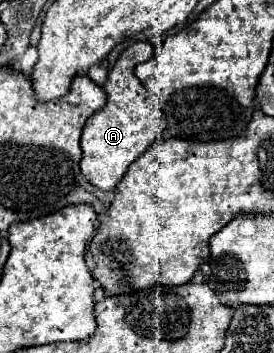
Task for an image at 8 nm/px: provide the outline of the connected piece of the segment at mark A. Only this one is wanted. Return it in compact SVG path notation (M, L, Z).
M135 42L121 52L103 86L103 90L107 92L107 104L85 122L81 136L81 172L89 184L103 192L113 190L125 176L129 164L139 158L157 138L161 138L165 130L165 120L157 106L157 98L147 92L147 88L133 74L133 68L139 62L149 60L151 54L153 46L149 42Z

